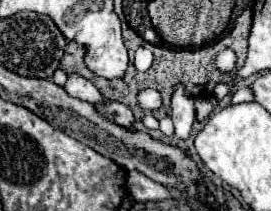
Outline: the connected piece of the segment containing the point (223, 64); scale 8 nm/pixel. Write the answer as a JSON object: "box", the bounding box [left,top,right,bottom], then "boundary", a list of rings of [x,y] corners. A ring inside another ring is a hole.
{"box":[213,51,237,73],"boundary":[[[221,51],[221,53],[217,53],[217,57],[215,57],[215,61],[213,61],[213,67],[219,71],[219,73],[231,73],[231,71],[235,71],[235,65],[237,65],[237,55],[235,53],[231,53],[231,51]]]}

